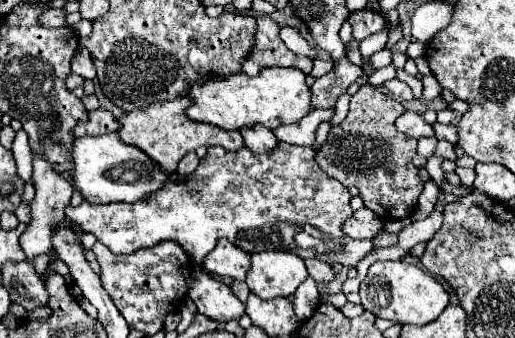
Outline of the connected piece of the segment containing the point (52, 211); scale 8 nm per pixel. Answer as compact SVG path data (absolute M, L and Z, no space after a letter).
M33 153L33 181L35 181L37 195L35 195L35 199L31 203L31 221L29 221L27 229L25 229L25 233L21 235L21 247L27 253L27 261L33 261L35 255L51 251L53 229L55 229L55 225L59 221L65 219L63 209L69 205L69 199L73 195L71 183L65 177L61 177L45 157L39 157L37 153Z

